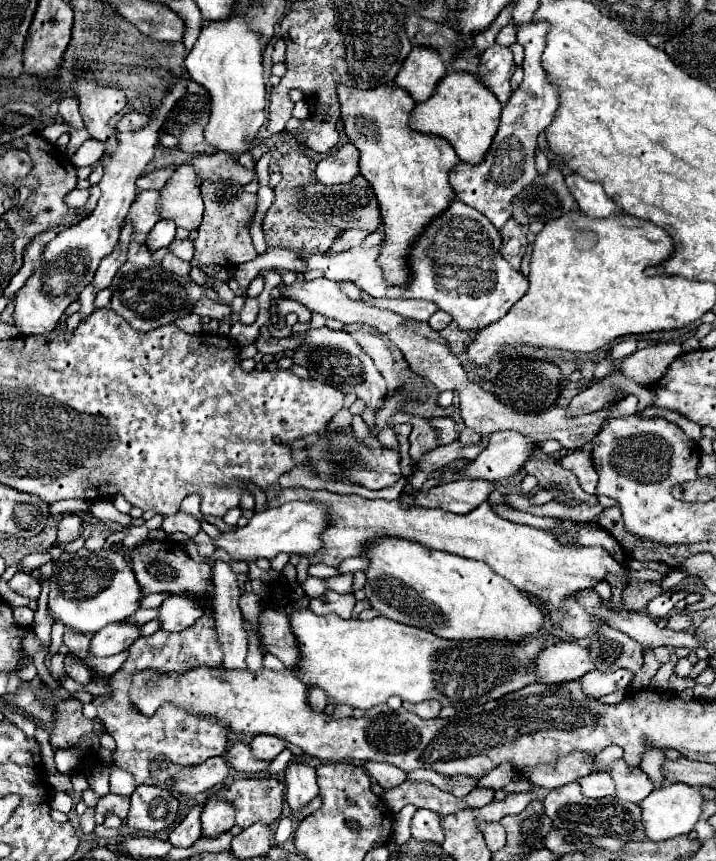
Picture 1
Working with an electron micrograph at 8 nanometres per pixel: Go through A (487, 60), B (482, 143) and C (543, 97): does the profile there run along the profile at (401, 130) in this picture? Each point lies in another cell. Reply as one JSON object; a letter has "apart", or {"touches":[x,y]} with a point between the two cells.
{"A":"apart","B":{"touches":[431,134]},"C":{"touches":[449,182]}}

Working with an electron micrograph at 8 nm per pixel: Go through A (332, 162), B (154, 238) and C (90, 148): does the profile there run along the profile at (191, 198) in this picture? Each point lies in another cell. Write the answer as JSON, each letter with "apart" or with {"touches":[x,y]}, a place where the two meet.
{"A":"apart","B":{"touches":[169,219]},"C":"apart"}

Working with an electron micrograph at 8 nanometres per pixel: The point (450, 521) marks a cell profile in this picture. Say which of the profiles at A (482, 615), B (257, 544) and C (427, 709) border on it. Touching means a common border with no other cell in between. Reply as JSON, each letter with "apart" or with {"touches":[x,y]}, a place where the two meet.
{"A":{"touches":[455,555]},"B":{"touches":[322,531]},"C":"apart"}

